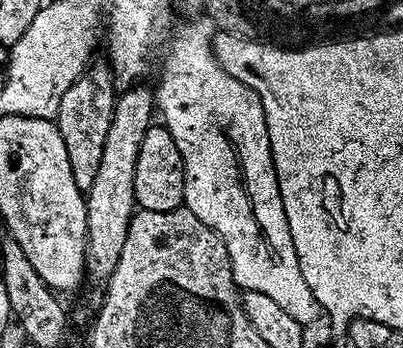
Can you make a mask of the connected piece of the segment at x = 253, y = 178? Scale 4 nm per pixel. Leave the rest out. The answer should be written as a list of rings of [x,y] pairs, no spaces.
[[[208,17],[192,19],[189,23],[182,24],[173,33],[172,40],[168,43],[168,52],[165,53],[164,64],[160,67],[160,84],[155,84],[154,87],[154,98],[159,114],[164,114],[163,126],[168,128],[170,137],[174,137],[174,145],[178,145],[178,153],[182,153],[182,161],[184,162],[183,206],[188,207],[190,213],[194,213],[194,217],[198,217],[198,221],[202,221],[202,225],[206,225],[210,229],[214,229],[214,233],[218,233],[218,237],[226,245],[226,253],[230,257],[234,281],[241,292],[266,293],[266,297],[272,298],[277,305],[282,305],[282,309],[286,309],[286,313],[290,313],[290,317],[294,317],[294,321],[311,325],[316,318],[321,318],[322,312],[314,293],[310,293],[310,285],[306,285],[306,277],[302,277],[302,269],[298,265],[298,253],[294,249],[294,241],[290,237],[290,225],[286,221],[286,213],[282,209],[282,197],[278,189],[276,170],[270,149],[270,137],[266,129],[266,113],[262,109],[262,101],[258,97],[258,93],[247,87],[242,81],[238,81],[238,77],[230,77],[230,73],[226,73],[226,69],[222,69],[222,65],[212,54],[212,36],[216,34],[217,30],[217,24]]]

